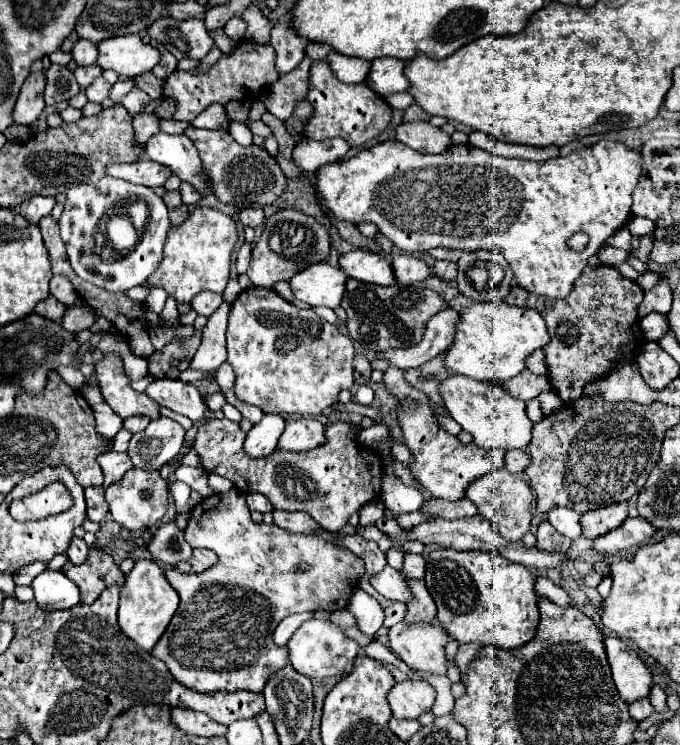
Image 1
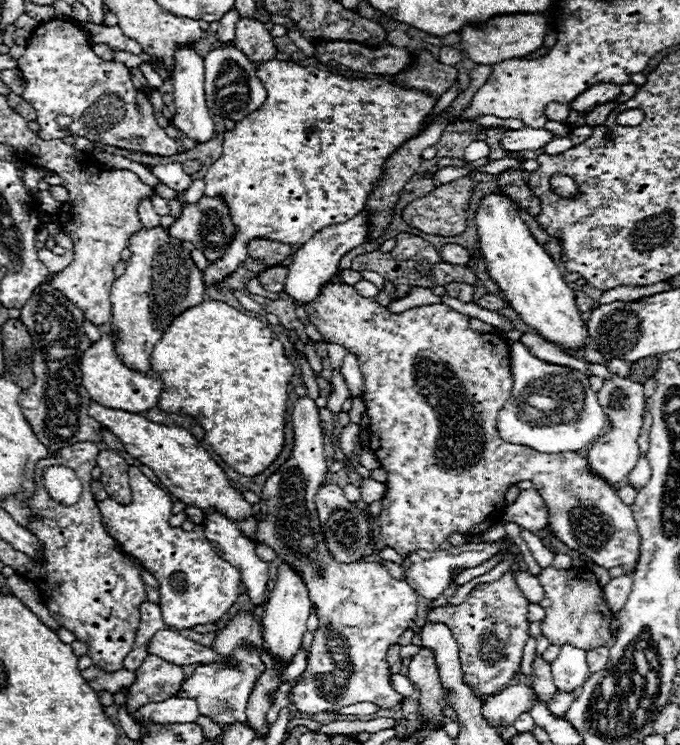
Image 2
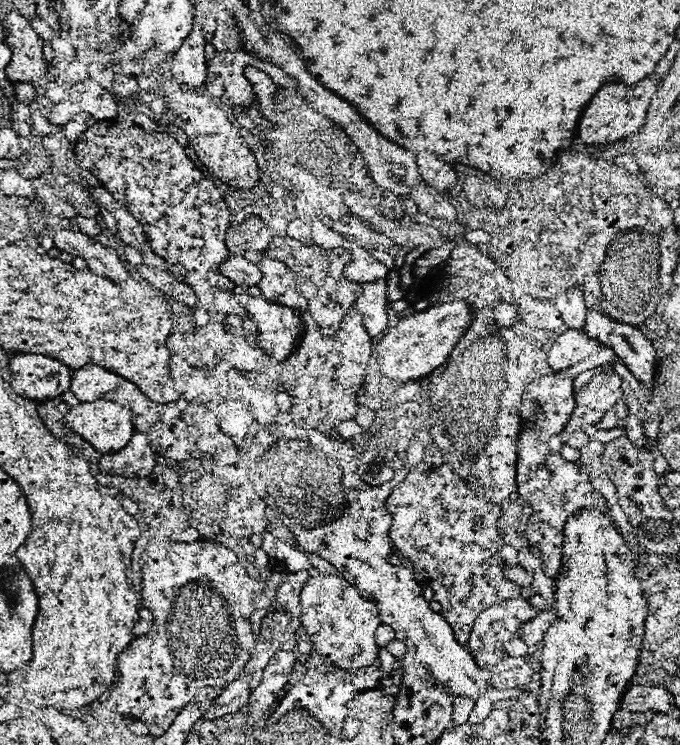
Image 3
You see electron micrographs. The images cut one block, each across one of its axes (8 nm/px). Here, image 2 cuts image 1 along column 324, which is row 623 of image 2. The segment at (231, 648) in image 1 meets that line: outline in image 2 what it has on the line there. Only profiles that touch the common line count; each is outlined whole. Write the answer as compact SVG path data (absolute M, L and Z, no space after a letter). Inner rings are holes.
M550 566L540 570L538 580L546 592L546 598L540 602L540 606L546 612L546 618L540 622L540 626L542 634L550 640L550 644L556 646L572 644L576 648L592 650L604 646L612 638L610 622L614 614L608 610L602 588L590 570L584 568L556 570Z

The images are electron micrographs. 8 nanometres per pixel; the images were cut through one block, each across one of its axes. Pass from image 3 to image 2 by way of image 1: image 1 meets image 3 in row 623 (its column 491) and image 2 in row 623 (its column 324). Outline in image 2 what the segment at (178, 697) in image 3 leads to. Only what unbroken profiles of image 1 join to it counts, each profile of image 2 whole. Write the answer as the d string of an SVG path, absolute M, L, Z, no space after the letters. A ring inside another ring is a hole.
M130 466L128 472L130 472L132 502L128 506L116 504L112 498L98 502L98 508L102 514L102 524L104 524L106 532L122 546L122 550L126 554L132 554L134 558L138 558L146 566L146 570L150 570L150 574L158 580L160 608L162 608L162 618L164 618L166 626L188 630L198 624L212 624L212 622L220 620L230 610L230 606L238 600L238 596L242 592L240 572L212 550L210 540L206 540L204 532L186 532L182 528L170 526L168 520L172 515L173 506L170 494L166 490L162 490L160 486L156 486L154 482L150 482L150 478L146 478L136 466Z

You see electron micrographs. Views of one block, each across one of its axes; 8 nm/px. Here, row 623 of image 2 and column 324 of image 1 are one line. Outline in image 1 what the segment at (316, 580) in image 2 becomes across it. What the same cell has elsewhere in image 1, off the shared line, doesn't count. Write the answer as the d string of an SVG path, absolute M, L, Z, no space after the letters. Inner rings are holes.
M252 286L236 298L228 316L226 350L226 362L236 372L236 398L260 406L268 414L286 412L286 416L320 416L324 408L338 402L340 390L350 390L354 384L352 358L356 352L352 340L344 336L334 324L318 318L314 310L300 310L270 288Z

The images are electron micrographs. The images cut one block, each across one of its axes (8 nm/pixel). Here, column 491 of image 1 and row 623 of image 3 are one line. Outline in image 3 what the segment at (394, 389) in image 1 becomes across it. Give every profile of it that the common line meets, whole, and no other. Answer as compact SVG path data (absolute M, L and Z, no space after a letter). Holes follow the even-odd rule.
M444 462L432 468L430 476L420 482L400 482L386 498L386 508L392 514L390 542L394 550L404 554L412 562L414 570L430 576L430 588L434 592L434 598L442 604L440 614L452 624L452 630L460 644L468 642L470 624L488 604L498 600L522 598L520 586L504 576L504 560L500 556L502 534L496 522L500 516L500 506L476 496L466 486L462 476L452 470L450 464Z

